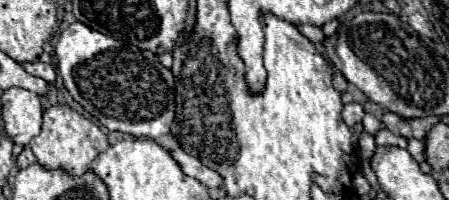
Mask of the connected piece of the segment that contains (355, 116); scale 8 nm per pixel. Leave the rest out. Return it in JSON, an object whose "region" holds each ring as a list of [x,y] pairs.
{"region":[[[356,102],[346,104],[346,106],[344,106],[344,112],[342,112],[342,118],[344,118],[344,122],[346,122],[348,126],[354,126],[354,124],[362,122],[362,118],[364,118],[364,108],[362,108],[360,104],[356,104]]]}

